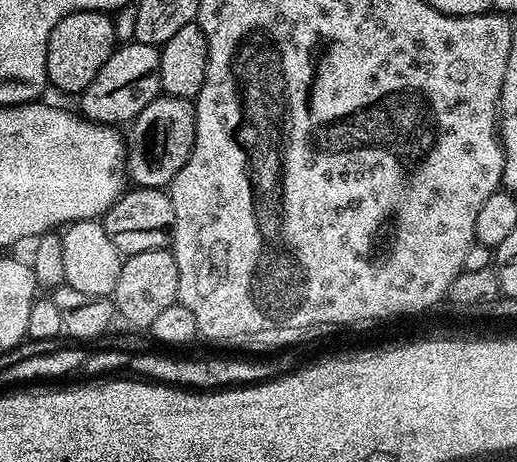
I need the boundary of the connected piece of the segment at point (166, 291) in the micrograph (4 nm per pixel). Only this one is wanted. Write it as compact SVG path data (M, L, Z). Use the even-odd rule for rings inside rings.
M159 248L158 250L142 250L142 254L134 254L127 257L121 263L118 282L114 286L111 294L114 301L115 311L128 324L136 330L151 329L154 318L158 318L161 310L166 310L166 306L177 303L178 300L178 262L176 256L168 248Z

